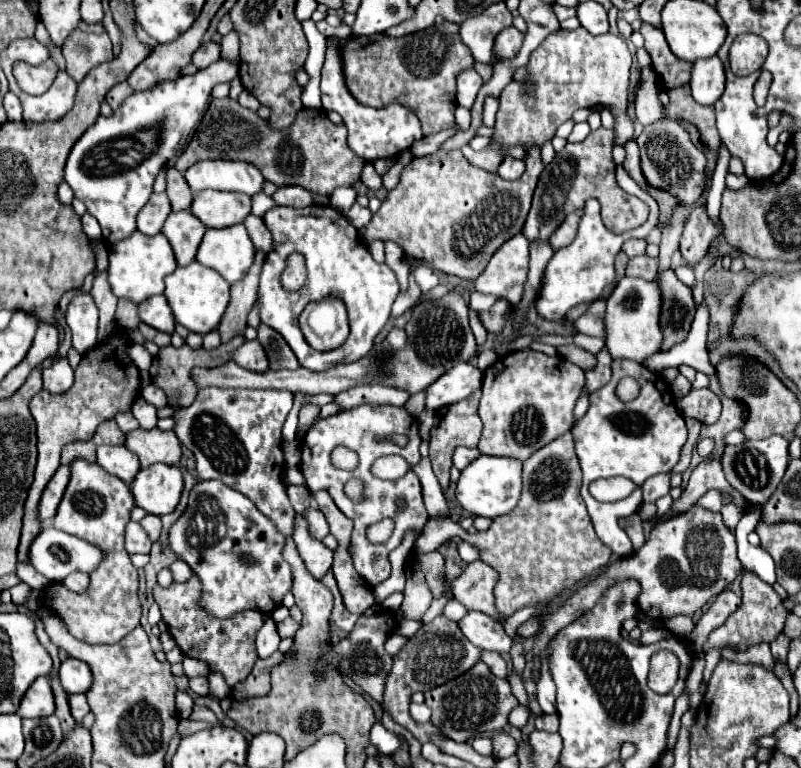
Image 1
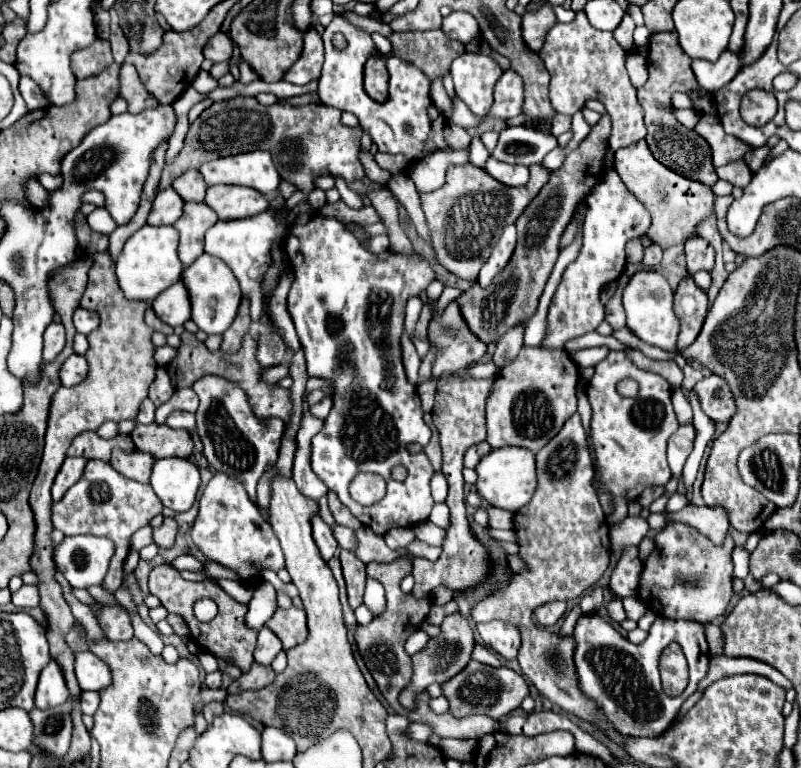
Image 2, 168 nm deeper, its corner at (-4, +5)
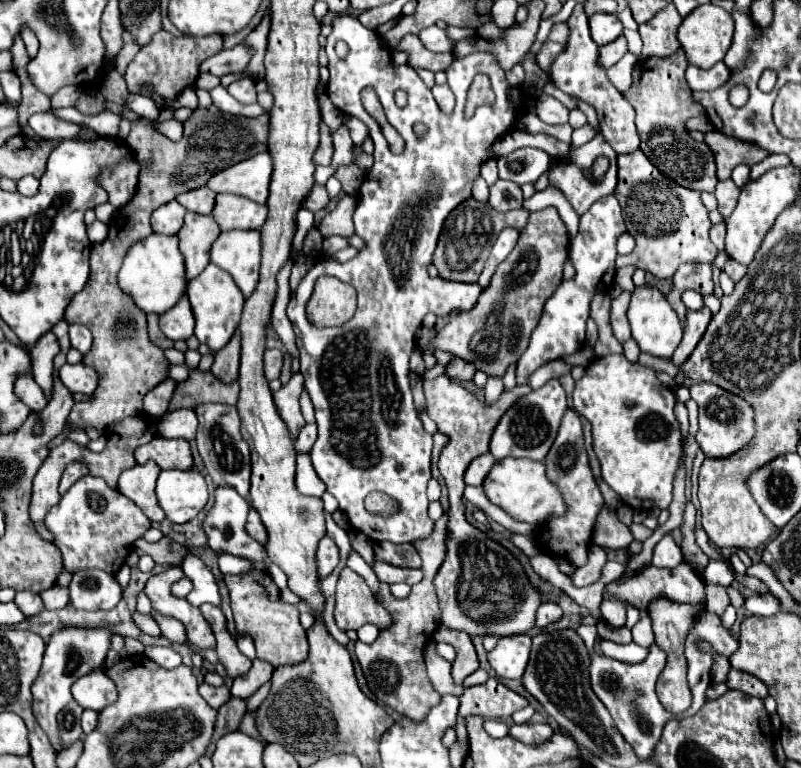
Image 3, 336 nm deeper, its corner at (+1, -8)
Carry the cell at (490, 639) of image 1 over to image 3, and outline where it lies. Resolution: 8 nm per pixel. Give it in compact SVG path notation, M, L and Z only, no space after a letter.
M519 634L519 636L499 638L497 646L487 656L497 676L519 680L529 662L529 652L531 652L531 636Z

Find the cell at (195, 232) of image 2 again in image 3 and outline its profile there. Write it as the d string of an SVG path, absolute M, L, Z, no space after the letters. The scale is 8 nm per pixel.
M187 212L185 226L177 234L179 236L179 250L185 256L187 280L199 276L205 270L205 266L209 264L211 244L217 240L219 234L221 234L221 230L219 230L213 216Z

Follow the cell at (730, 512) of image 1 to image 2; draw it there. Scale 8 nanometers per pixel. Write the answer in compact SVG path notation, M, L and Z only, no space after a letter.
M686 505L682 511L670 513L668 519L682 521L696 527L700 533L708 535L716 545L724 541L724 535L730 529L730 519L726 517L726 509L722 509L720 505L714 505L714 507Z

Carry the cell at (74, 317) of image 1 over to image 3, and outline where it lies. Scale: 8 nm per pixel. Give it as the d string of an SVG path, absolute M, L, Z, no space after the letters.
M71 324L69 326L69 338L71 338L71 346L75 350L79 350L81 354L87 354L91 348L91 332L87 326L83 324Z

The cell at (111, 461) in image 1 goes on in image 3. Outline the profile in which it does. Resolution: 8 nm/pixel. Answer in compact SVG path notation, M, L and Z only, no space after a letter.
M155 462L135 464L119 476L119 492L133 500L151 522L163 522L165 512L161 510L155 496L155 482L161 468Z

